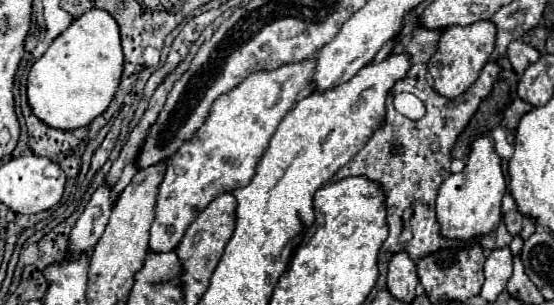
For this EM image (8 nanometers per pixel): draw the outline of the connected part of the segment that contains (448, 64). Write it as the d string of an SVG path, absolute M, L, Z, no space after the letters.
M477 21L467 27L453 25L443 29L441 39L437 43L437 51L427 65L429 75L433 79L433 89L447 99L463 95L475 83L481 67L487 63L493 51L493 45L495 45L495 27L491 21Z

